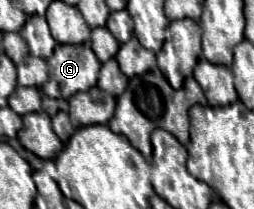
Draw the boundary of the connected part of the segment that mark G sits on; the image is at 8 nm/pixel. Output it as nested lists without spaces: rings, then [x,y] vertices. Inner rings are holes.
[[[57,45],[55,53],[47,59],[47,67],[49,67],[49,81],[43,85],[43,93],[47,97],[69,99],[71,95],[97,85],[101,63],[87,45]]]

